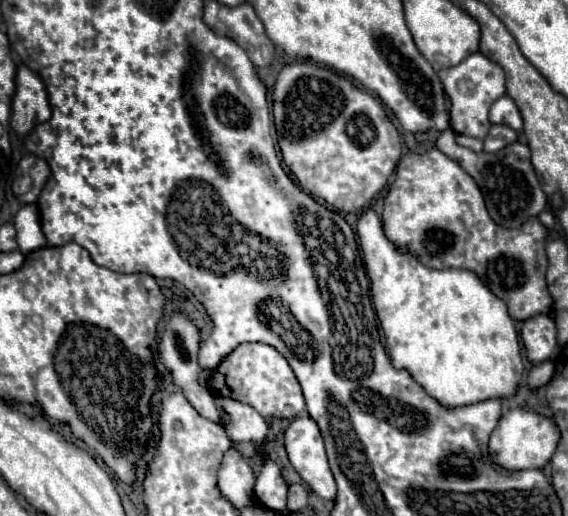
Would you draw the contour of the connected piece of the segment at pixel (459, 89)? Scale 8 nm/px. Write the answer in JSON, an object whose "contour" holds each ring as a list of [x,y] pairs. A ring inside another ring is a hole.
{"contour":[[[472,53],[460,65],[438,71],[438,77],[440,77],[444,91],[450,99],[450,103],[452,103],[452,107],[450,107],[450,127],[452,127],[452,131],[460,133],[460,135],[484,139],[488,129],[490,129],[488,109],[506,91],[502,67],[494,61],[490,61],[488,57],[484,57],[482,53]]]}

